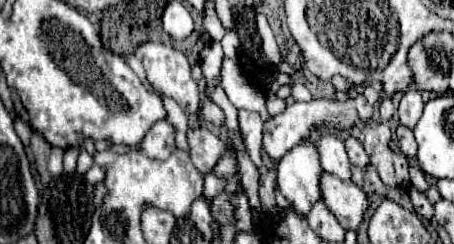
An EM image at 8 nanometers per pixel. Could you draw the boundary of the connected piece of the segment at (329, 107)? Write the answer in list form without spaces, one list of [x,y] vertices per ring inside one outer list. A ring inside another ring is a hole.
[[[356,95],[346,103],[330,101],[330,99],[318,99],[318,101],[310,101],[310,103],[294,103],[294,105],[288,105],[282,113],[264,121],[262,149],[270,155],[270,159],[274,163],[278,163],[294,145],[298,145],[302,139],[306,139],[312,133],[314,127],[320,127],[324,123],[324,125],[330,125],[330,127],[346,129],[346,127],[358,125],[360,121],[370,119],[372,113],[374,113],[374,107],[366,101],[364,95]]]

